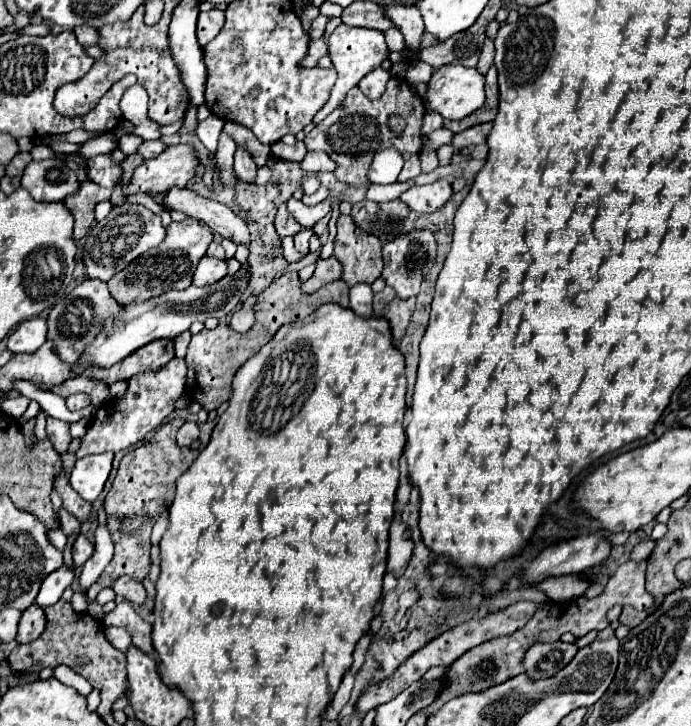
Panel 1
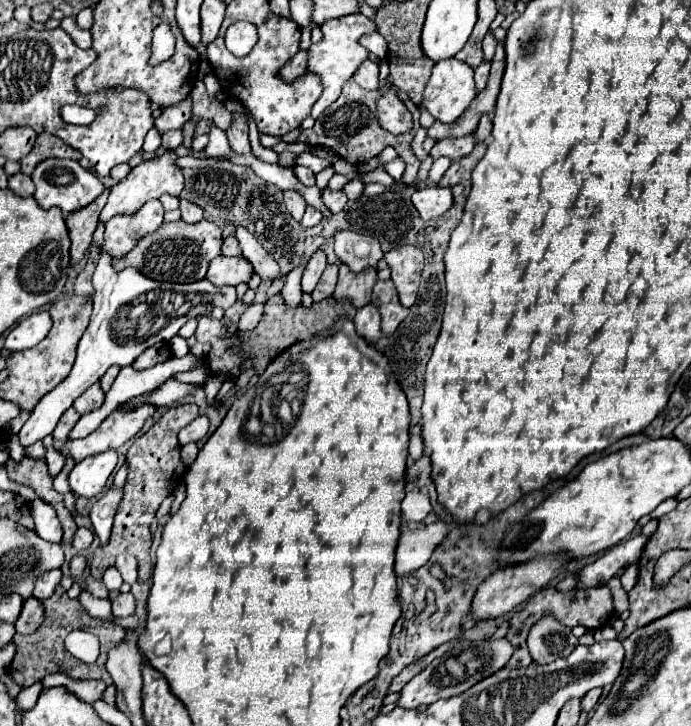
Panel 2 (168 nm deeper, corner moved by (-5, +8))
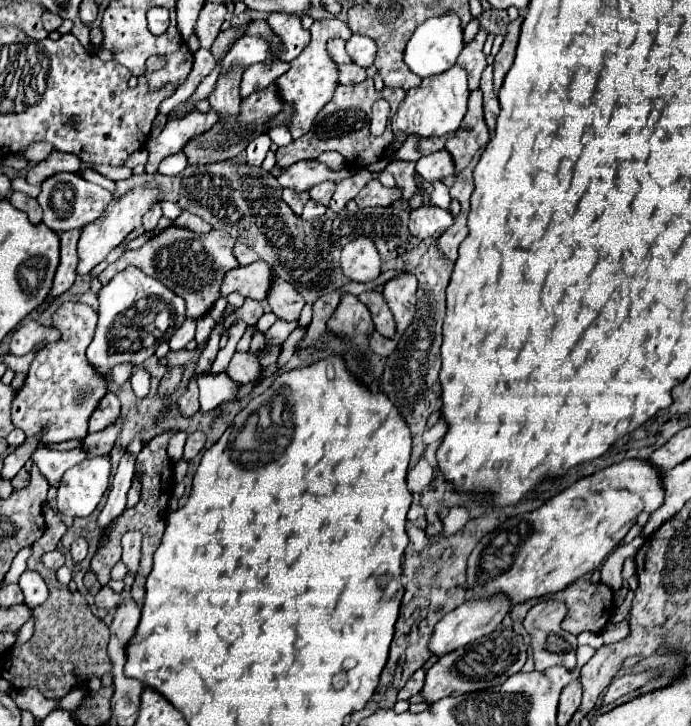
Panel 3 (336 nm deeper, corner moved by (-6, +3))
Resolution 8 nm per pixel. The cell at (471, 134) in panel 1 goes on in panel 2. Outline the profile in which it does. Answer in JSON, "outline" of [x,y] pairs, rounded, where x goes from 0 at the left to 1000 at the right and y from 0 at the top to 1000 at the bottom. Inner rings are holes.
{"outline":[[[677,185],[671,190],[643,190],[637,196],[628,198],[628,204],[619,209],[628,220],[637,218],[637,215],[645,215],[651,220],[660,220],[660,218],[671,218],[683,209],[686,204],[686,185]]]}

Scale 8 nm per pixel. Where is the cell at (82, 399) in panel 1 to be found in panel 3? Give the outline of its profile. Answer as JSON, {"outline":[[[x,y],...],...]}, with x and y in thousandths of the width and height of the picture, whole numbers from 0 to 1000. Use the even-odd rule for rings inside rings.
{"outline":[[[155,539],[149,550],[140,555],[140,563],[135,566],[135,572],[129,574],[129,596],[146,594],[155,585],[164,585],[172,574],[172,566],[175,566],[175,558],[172,558],[169,544]]]}

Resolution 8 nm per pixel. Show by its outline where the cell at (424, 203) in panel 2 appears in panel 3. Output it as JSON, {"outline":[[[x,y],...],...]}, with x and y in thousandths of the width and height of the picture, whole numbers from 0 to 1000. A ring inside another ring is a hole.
{"outline":[[[609,282],[606,288],[595,291],[592,318],[606,329],[618,329],[624,324],[641,321],[656,307],[656,296],[647,288],[632,282]]]}

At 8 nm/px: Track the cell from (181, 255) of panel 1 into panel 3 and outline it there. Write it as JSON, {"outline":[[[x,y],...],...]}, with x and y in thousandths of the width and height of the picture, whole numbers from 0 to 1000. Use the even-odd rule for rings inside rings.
{"outline":[[[242,313],[230,324],[224,324],[216,335],[210,335],[204,343],[195,346],[184,343],[166,362],[161,362],[152,373],[143,376],[143,387],[155,390],[166,376],[178,373],[187,365],[195,365],[210,379],[230,384],[239,395],[262,406],[271,415],[271,437],[285,439],[297,434],[305,426],[305,420],[314,415],[323,379],[346,365],[334,346],[337,337],[340,329],[323,318],[302,318],[297,324],[282,324],[274,315]]]}

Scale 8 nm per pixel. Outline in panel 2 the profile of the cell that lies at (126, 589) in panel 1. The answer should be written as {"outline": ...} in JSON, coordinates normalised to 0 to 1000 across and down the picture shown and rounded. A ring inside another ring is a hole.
{"outline":[[[185,760],[174,763],[174,766],[168,769],[168,782],[174,785],[179,802],[185,802],[185,804],[194,804],[194,802],[197,802],[200,785],[197,785],[197,769],[194,769],[191,763],[185,763]]]}

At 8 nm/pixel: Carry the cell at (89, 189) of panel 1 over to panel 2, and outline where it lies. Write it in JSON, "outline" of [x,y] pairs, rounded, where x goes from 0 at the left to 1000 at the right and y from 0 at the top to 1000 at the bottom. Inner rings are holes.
{"outline":[[[156,262],[139,278],[133,278],[133,284],[124,284],[122,289],[110,289],[110,295],[93,298],[98,322],[101,322],[101,333],[104,333],[101,336],[101,364],[104,366],[110,366],[122,355],[124,344],[133,336],[133,322],[139,317],[142,298],[145,298],[145,289],[151,287],[153,270],[156,270]]]}

